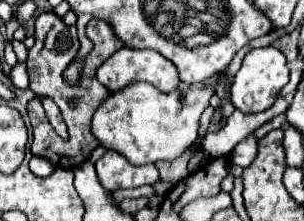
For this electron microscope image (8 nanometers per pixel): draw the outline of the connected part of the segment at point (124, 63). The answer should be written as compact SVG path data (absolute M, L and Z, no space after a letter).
M121 48L101 64L97 80L101 80L109 92L119 92L131 82L149 82L161 92L173 92L179 84L179 74L175 64L157 50Z

